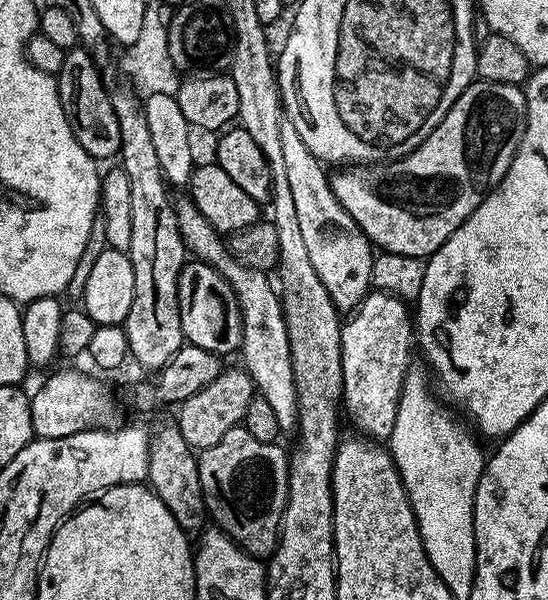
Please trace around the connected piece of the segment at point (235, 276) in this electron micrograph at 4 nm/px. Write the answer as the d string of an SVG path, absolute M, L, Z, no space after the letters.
M190 200L175 203L176 219L180 235L185 247L192 250L197 259L206 262L216 269L233 289L238 300L240 319L242 320L242 340L238 351L239 357L244 357L243 369L252 377L255 393L270 404L270 409L277 418L281 431L292 432L296 428L296 385L294 384L294 368L290 356L290 336L284 319L284 307L277 287L268 279L269 275L262 270L249 266L241 266L228 249L221 231L216 230L198 212L198 208Z

